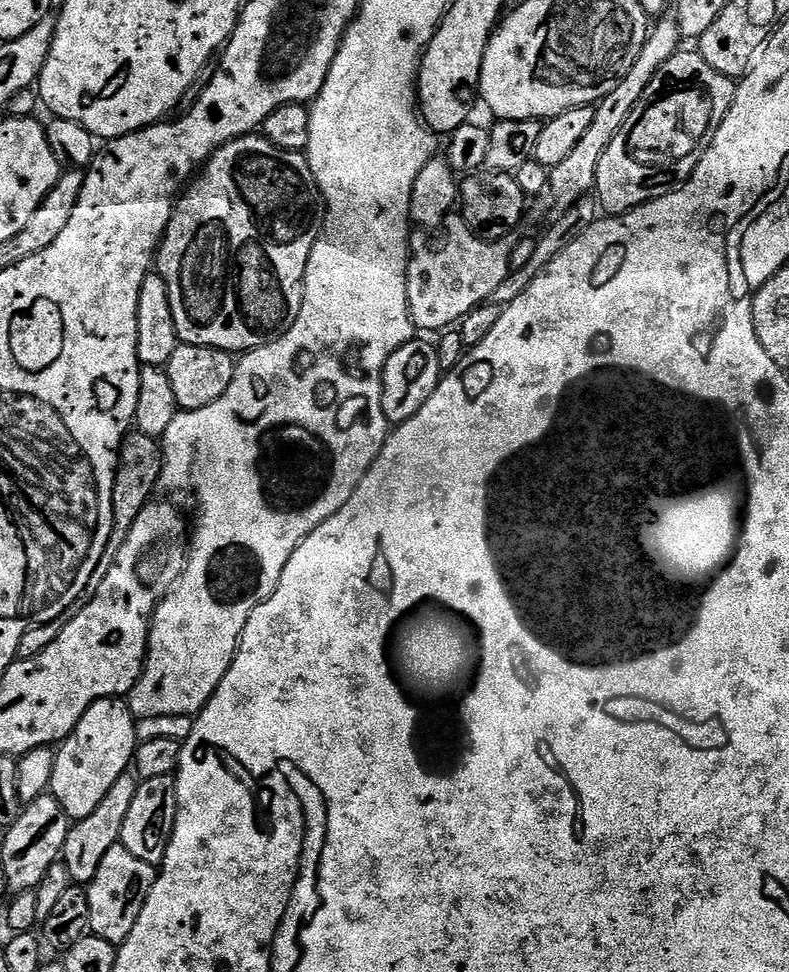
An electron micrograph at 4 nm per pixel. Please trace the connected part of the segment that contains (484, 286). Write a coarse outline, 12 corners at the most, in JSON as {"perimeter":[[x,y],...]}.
{"perimeter":[[463,215],[408,242],[413,325],[443,333],[491,301],[501,241]]}

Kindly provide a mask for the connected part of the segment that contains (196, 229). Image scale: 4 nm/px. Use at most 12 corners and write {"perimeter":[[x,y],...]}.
{"perimeter":[[222,146],[154,261],[181,341],[243,354],[304,301],[304,152]]}

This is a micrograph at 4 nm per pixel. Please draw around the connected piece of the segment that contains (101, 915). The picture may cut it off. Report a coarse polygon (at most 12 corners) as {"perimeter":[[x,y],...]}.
{"perimeter":[[124,844],[86,885],[91,935],[130,938],[157,875]]}

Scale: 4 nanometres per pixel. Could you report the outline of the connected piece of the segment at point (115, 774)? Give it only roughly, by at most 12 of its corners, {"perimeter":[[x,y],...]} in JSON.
{"perimeter":[[127,699],[99,700],[56,748],[50,795],[94,814],[138,743]]}

